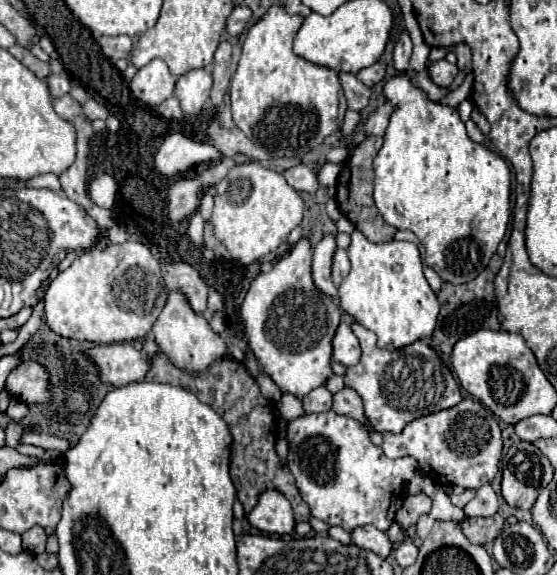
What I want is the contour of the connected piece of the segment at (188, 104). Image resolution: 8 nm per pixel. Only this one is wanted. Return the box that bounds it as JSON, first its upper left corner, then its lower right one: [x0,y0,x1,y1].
[176,68,212,114]

